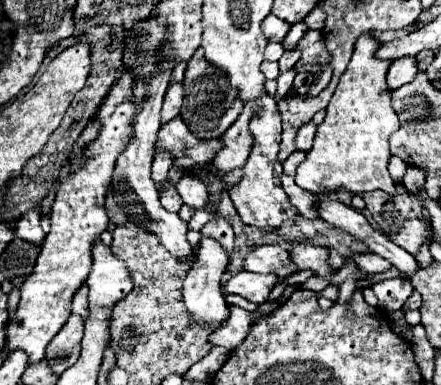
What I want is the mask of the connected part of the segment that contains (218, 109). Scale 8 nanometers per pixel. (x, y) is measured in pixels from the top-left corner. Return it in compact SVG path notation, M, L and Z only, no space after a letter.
M198 49L188 61L182 85L184 85L184 103L182 103L180 117L190 131L214 131L214 139L218 139L234 123L234 119L238 119L244 107L236 91L228 85L226 77L220 75L216 67L206 63L202 49Z

